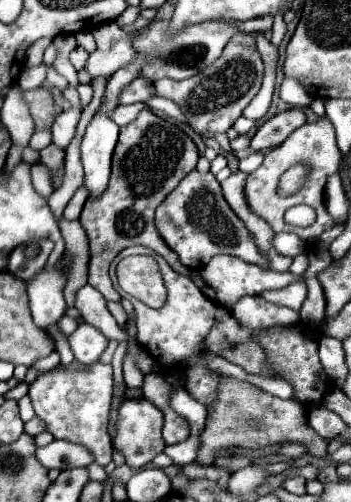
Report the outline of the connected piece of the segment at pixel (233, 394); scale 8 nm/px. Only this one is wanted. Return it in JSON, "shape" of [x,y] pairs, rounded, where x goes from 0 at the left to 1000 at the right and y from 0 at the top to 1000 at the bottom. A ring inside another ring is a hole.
{"shape":[[[635,749],[618,765],[618,789],[607,797],[607,805],[595,809],[595,829],[590,829],[590,849],[573,865],[573,900],[561,908],[561,920],[573,928],[595,928],[613,920],[607,900],[618,892],[755,892],[755,888],[778,888],[812,876],[846,876],[846,880],[869,880],[886,892],[886,904],[903,912],[926,912],[932,908],[932,884],[943,880],[943,873],[915,873],[875,837],[875,821],[863,813],[863,805],[852,805],[846,797],[806,797],[789,793],[778,785],[761,785],[749,777],[738,777],[732,769],[692,761],[681,753],[664,749]],[[709,833],[732,833],[738,841],[749,837],[749,853],[704,853],[681,845],[698,845],[698,837]]]}

